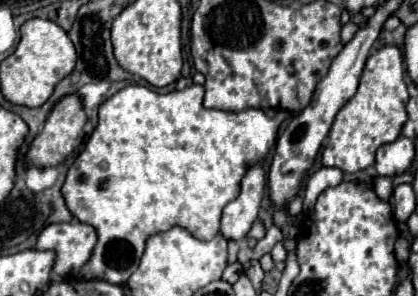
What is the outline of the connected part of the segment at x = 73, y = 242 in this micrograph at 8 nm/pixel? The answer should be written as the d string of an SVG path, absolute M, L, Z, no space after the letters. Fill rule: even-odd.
M62 222L46 226L38 240L36 250L52 250L56 254L54 274L76 276L78 270L88 262L96 244L96 230L84 222Z

